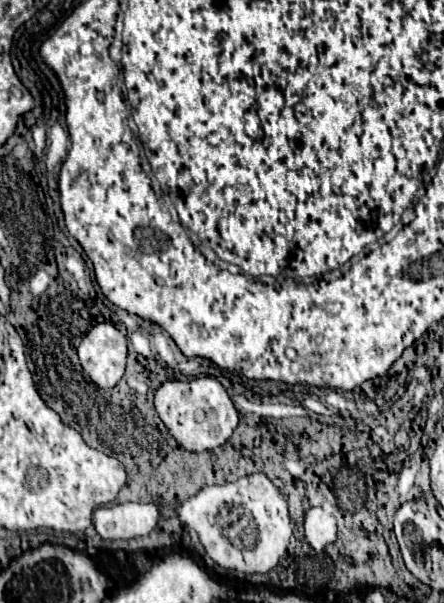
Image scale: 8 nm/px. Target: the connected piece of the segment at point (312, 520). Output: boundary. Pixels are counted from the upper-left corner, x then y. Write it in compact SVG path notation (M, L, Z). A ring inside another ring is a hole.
M314 507L306 513L304 529L306 529L306 541L316 551L324 549L328 543L336 539L336 519L328 515L322 507Z

